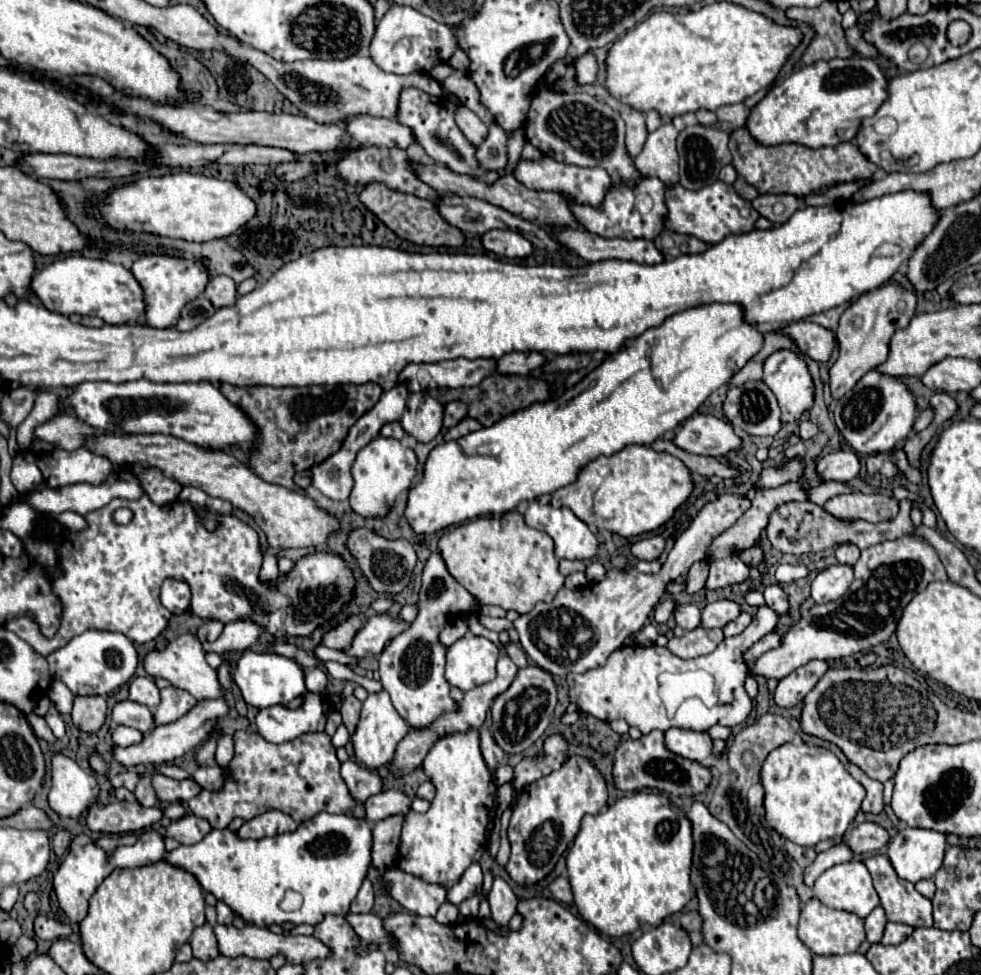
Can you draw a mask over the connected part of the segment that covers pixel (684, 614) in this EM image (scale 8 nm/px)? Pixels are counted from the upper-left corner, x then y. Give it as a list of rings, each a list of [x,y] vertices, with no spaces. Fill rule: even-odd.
[[[684,604],[674,610],[676,624],[684,630],[694,630],[700,626],[700,610],[694,604]]]

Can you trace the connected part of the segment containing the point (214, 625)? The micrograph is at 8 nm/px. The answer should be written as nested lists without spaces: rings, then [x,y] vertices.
[[[208,620],[208,622],[204,622],[204,624],[198,628],[198,638],[200,638],[200,640],[206,640],[206,642],[214,642],[214,640],[222,634],[222,628],[224,628],[222,622],[218,622],[218,620]]]

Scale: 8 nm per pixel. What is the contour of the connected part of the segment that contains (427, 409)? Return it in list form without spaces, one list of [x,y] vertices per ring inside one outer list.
[[[418,392],[410,394],[400,424],[418,442],[430,442],[442,428],[442,414],[444,406],[438,400],[426,392]]]

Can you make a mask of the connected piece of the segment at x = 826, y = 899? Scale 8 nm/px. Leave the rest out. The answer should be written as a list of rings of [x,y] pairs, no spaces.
[[[860,860],[832,866],[814,882],[812,890],[828,908],[846,910],[860,918],[866,918],[880,904],[870,872]]]

